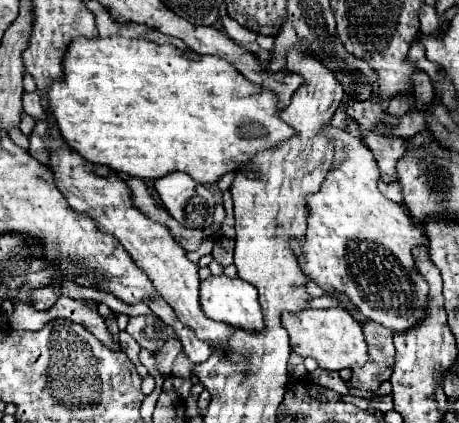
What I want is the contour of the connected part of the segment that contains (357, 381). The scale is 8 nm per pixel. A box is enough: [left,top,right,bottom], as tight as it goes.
[350,322,394,390]

